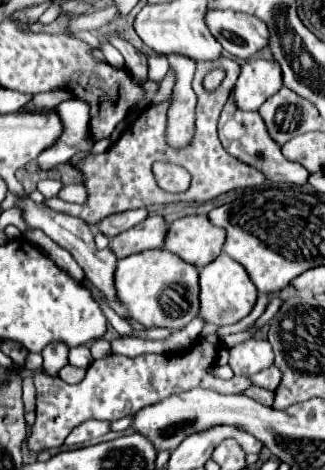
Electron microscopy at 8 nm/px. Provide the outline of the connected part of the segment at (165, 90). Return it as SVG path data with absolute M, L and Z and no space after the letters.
M167 75L165 81L159 85L159 91L153 95L153 99L149 101L149 107L151 105L159 105L163 101L167 101L171 97L171 89L173 89L173 75Z

